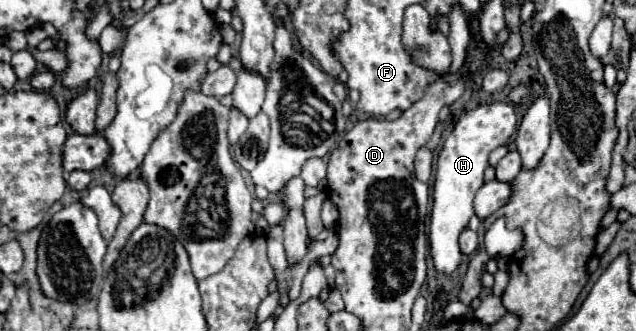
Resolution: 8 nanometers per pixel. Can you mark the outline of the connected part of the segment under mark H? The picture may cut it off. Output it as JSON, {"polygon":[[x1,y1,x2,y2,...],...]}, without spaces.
{"polygon":[[492,102,478,106,474,110,464,112,454,130,446,138,438,162,436,162,436,176,434,176,434,208,430,216,430,254,434,268,442,274,452,274,460,264,460,248,458,236,468,226,468,220,474,216,474,194,484,184,484,170,488,166,488,156,498,146,506,144,506,140,516,130,516,112,512,104,506,102]]}

